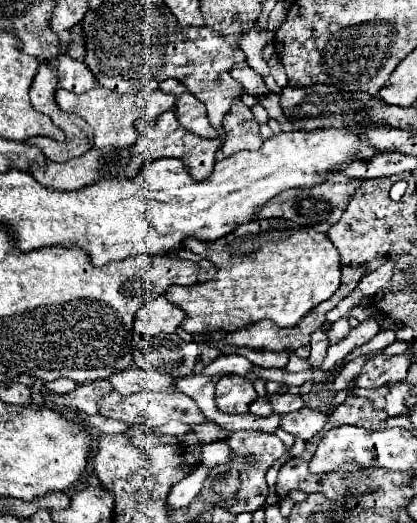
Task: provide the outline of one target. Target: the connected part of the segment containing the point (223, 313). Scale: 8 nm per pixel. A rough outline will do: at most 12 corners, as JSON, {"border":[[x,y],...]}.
{"border":[[256,219],[186,249],[218,267],[172,285],[188,333],[294,327],[340,285],[310,227]]}

